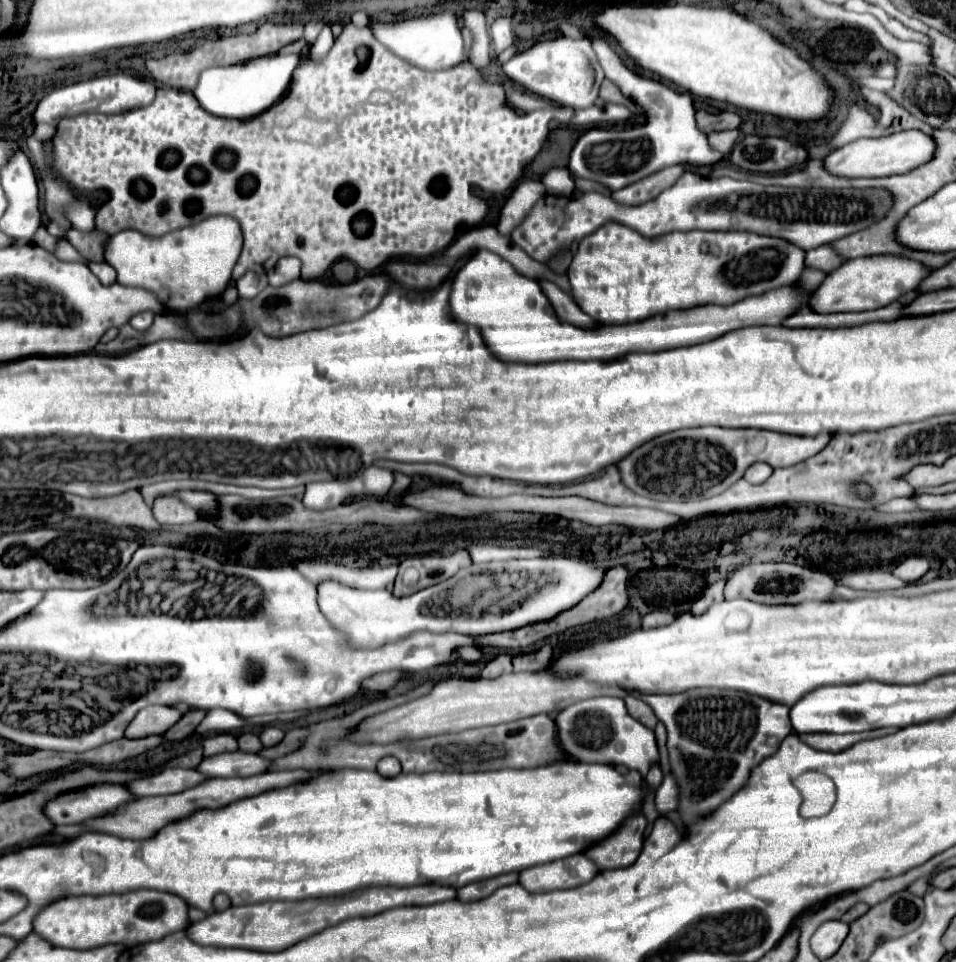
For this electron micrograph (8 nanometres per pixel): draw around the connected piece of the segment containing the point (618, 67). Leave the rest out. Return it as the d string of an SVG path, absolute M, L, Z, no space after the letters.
M595 36L593 48L595 48L597 60L605 72L605 78L609 78L626 98L645 108L647 124L628 130L598 127L585 132L571 150L569 170L567 168L551 168L543 176L541 182L545 184L547 194L571 196L571 192L575 190L575 182L573 182L571 174L577 178L587 178L587 180L605 184L611 192L615 192L619 188L625 188L633 182L639 182L639 180L667 168L667 166L675 166L675 164L711 165L723 158L723 154L715 151L715 148L711 148L707 136L703 132L699 132L695 120L696 110L689 94L675 92L669 86L665 86L653 78L645 78L645 76L631 72L605 38Z

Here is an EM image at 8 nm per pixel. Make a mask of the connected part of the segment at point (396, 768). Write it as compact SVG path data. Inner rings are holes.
M387 756L387 758L379 760L379 764L377 764L377 772L379 772L381 776L391 778L391 776L401 774L401 764L399 764L399 760L395 760L395 756Z

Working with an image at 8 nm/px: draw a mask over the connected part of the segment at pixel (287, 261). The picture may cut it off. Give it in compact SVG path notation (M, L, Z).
M281 258L277 266L267 272L268 283L278 287L298 279L301 275L301 266L298 258Z

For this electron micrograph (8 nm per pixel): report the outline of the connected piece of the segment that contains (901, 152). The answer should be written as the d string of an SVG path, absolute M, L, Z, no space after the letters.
M903 130L881 138L861 138L839 150L833 150L825 158L825 166L831 174L837 176L891 176L891 174L909 172L911 168L925 164L935 154L935 148L937 142L933 136L921 130Z

